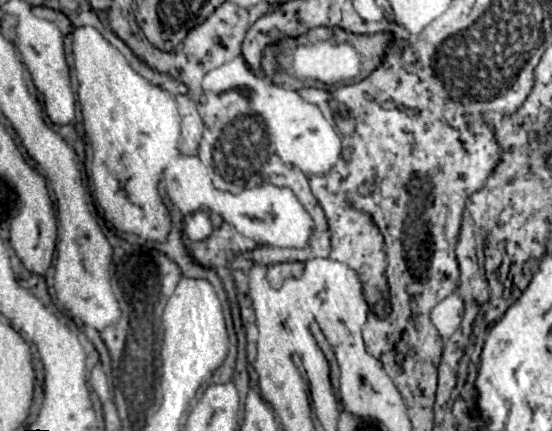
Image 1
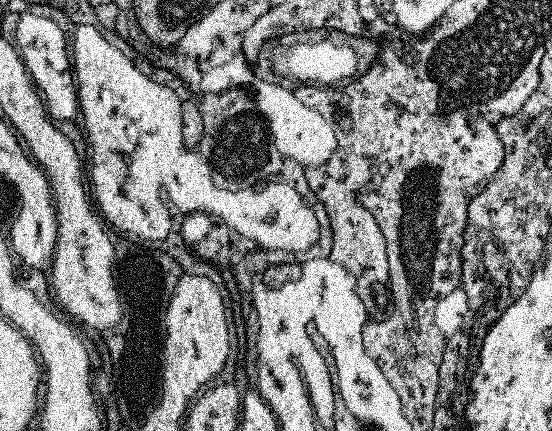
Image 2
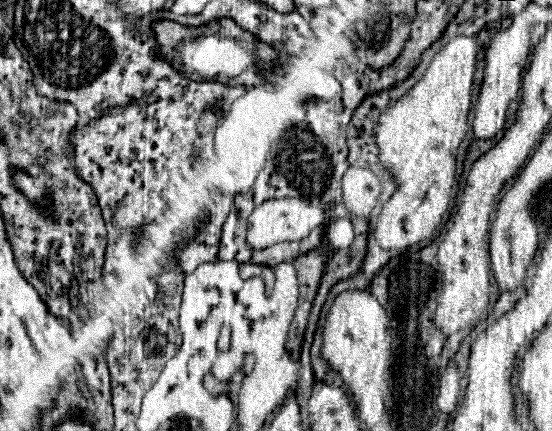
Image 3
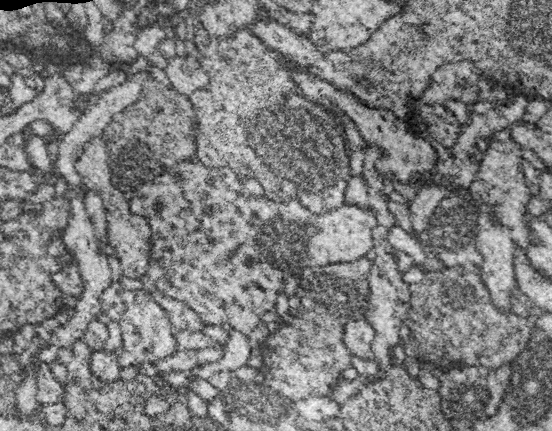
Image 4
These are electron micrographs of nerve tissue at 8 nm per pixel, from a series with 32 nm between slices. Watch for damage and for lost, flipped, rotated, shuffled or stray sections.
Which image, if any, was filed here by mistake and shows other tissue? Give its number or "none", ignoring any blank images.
4

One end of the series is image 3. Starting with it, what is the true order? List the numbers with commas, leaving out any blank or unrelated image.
3, 1, 2

